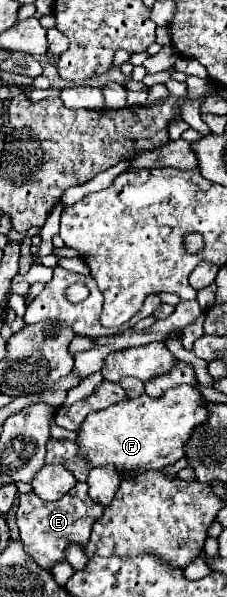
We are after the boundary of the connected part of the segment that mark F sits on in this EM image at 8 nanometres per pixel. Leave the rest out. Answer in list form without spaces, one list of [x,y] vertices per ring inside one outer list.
[[[179,386],[159,398],[141,394],[107,410],[91,412],[79,430],[77,444],[91,466],[113,464],[121,474],[161,470],[183,458],[183,448],[193,428],[203,424],[203,420],[207,420],[207,400],[203,394],[193,386]]]

